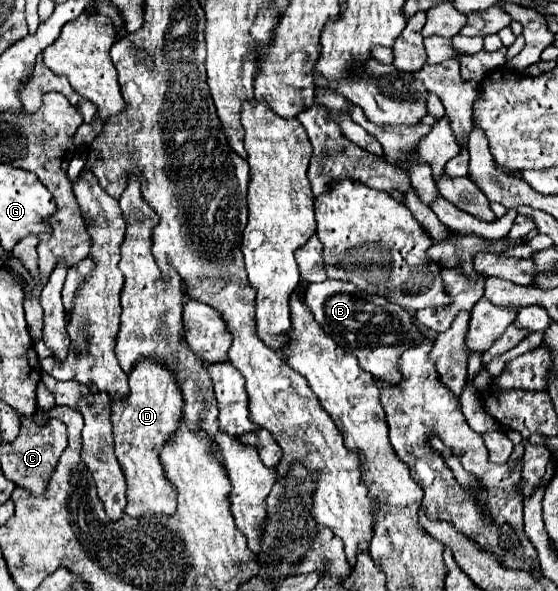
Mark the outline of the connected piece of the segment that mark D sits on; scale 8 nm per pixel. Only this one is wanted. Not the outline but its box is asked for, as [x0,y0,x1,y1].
[111,359,181,517]

